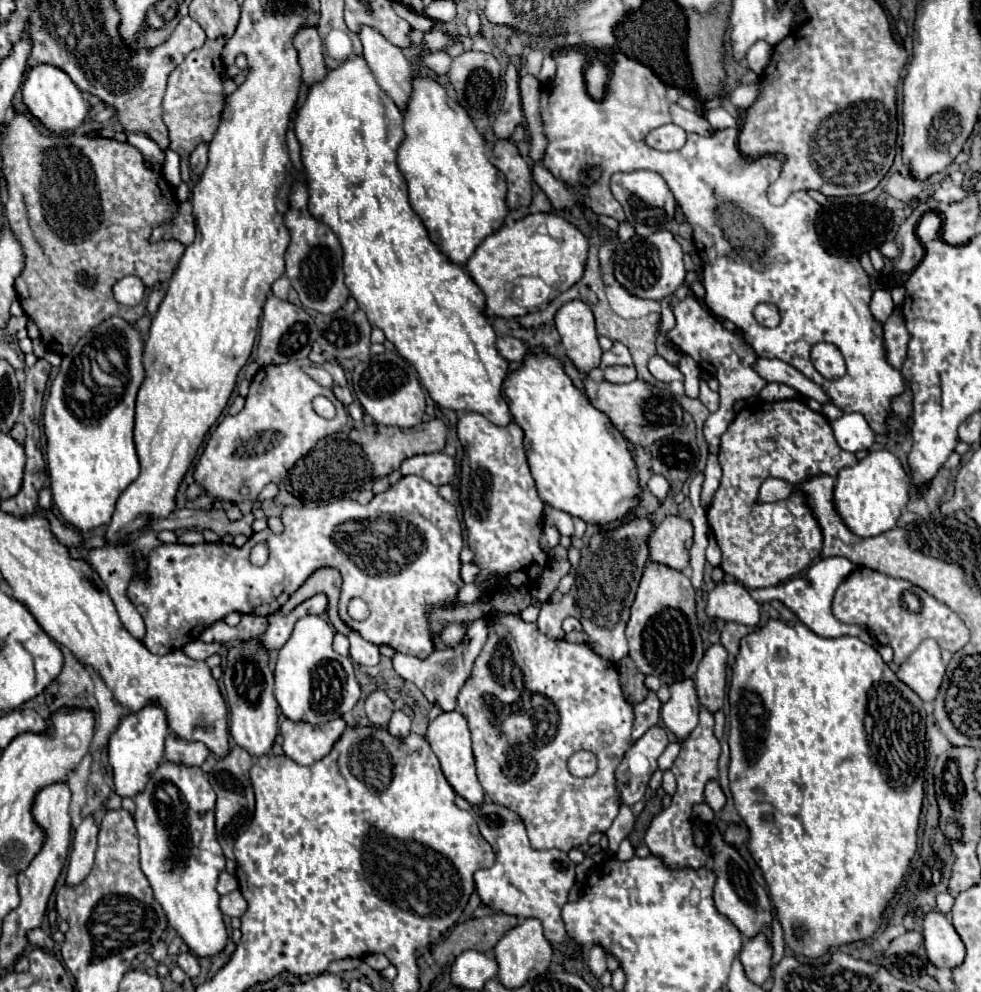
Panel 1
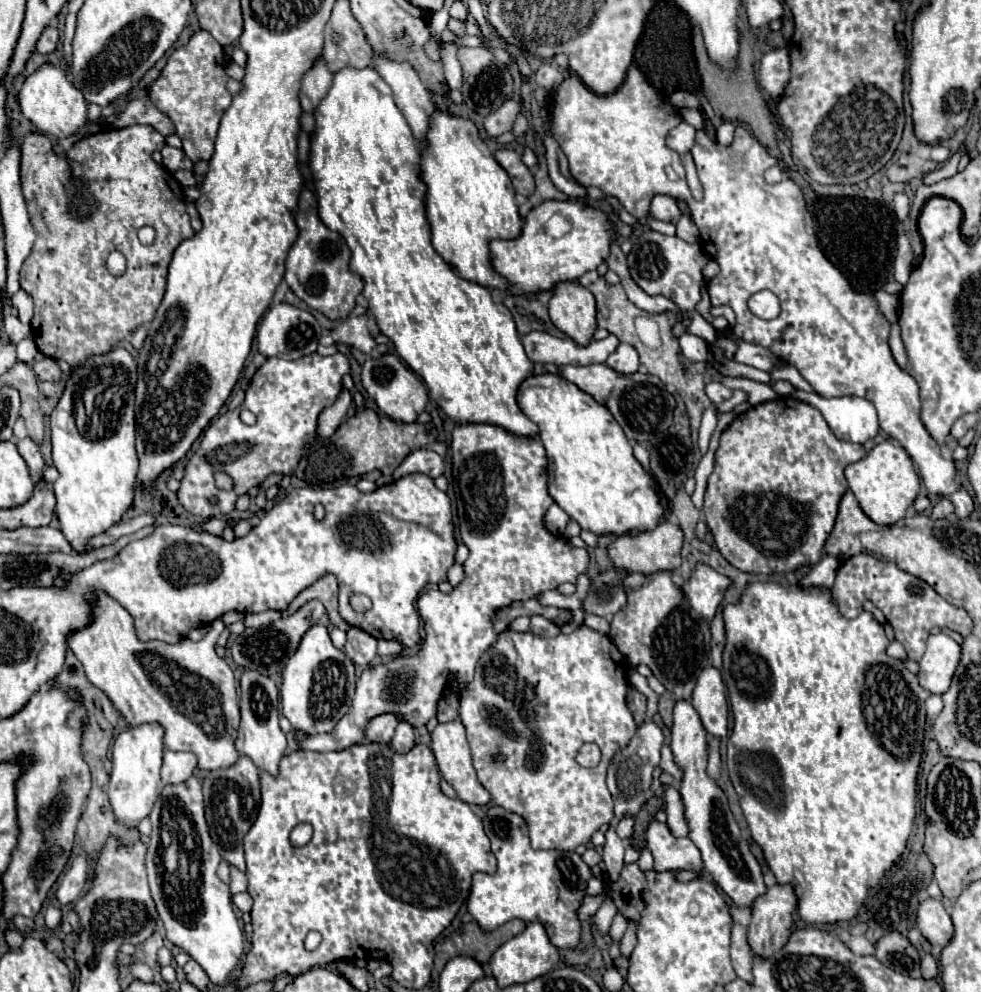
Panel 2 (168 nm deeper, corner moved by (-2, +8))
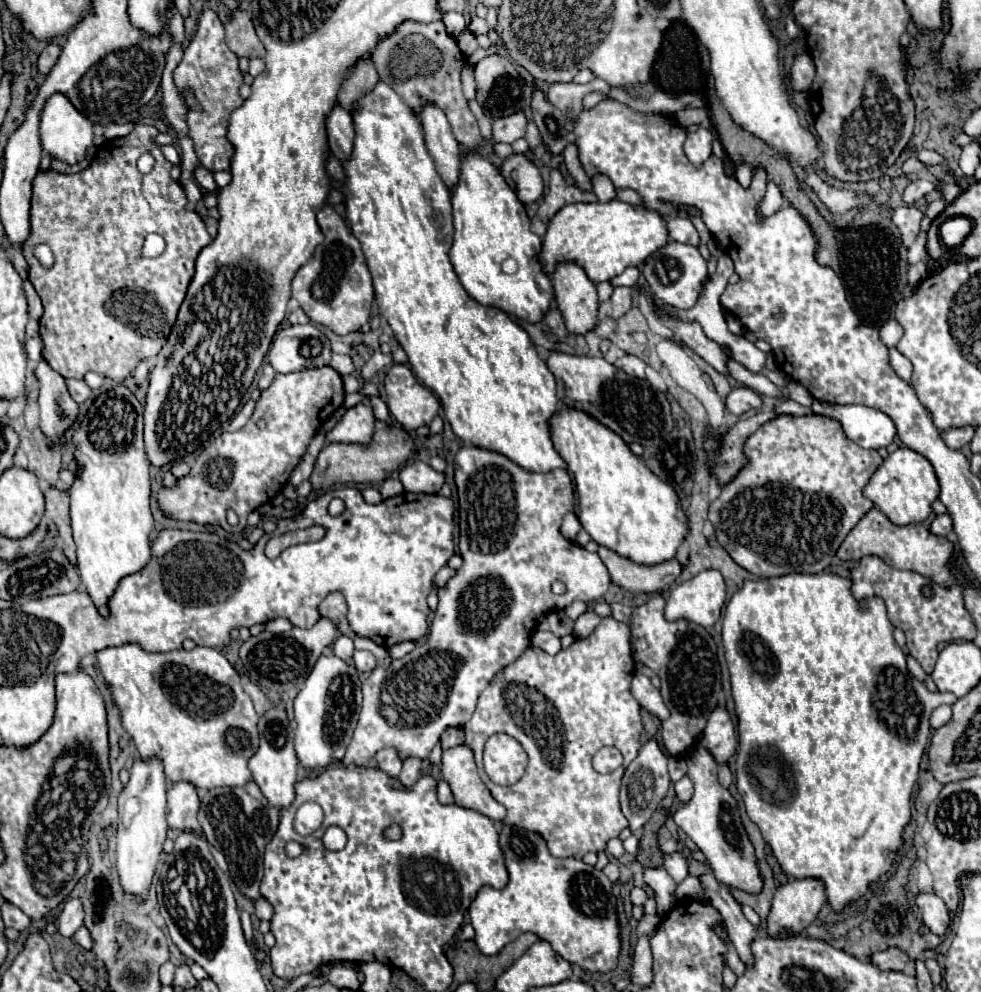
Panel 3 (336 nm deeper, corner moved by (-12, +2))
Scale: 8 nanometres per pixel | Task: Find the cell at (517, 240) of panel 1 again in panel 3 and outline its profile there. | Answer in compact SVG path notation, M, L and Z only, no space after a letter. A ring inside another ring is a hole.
M610 200L606 204L602 202L594 202L594 204L568 204L564 206L548 224L548 232L542 244L542 252L540 252L540 262L544 266L544 270L550 274L554 272L558 262L564 260L574 260L576 264L580 264L588 278L592 282L604 282L610 280L618 274L622 274L628 266L640 266L652 252L656 252L658 248L662 248L664 244L668 244L668 226L666 226L666 218L658 212L658 210L648 210L646 206L632 206L628 202L622 200Z

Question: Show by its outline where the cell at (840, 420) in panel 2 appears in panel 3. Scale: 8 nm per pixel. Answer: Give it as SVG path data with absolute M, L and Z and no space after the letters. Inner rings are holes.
M814 400L812 410L816 414L838 420L846 436L862 448L882 448L894 442L896 426L880 410L868 406L838 406L820 400Z

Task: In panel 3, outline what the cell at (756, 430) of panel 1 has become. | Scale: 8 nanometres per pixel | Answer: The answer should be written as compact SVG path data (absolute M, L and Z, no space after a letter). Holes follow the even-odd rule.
M778 416L758 428L744 448L748 466L722 488L716 502L710 504L708 520L716 528L720 546L736 564L760 578L774 578L790 572L816 574L830 566L838 546L860 518L874 508L862 494L870 476L882 464L876 450L864 450L844 436L838 420L826 416Z

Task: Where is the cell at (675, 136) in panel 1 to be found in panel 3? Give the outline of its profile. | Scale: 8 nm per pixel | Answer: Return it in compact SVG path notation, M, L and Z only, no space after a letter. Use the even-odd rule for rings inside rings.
M698 128L696 132L688 134L684 152L692 164L700 166L704 160L708 160L712 156L712 140L714 140L712 128Z

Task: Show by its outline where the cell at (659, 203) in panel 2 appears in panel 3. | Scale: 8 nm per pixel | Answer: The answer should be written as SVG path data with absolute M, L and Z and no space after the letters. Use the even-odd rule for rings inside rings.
M670 218L668 220L668 230L670 230L670 238L682 244L692 244L692 246L700 246L700 236L696 232L696 228L692 226L690 220L686 218Z

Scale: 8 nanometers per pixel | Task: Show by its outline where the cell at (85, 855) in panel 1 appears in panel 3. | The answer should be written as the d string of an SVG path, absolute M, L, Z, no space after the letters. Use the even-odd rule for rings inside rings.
M70 898L60 914L58 920L58 934L72 938L74 932L82 926L84 922L84 910L82 910L82 902L78 898Z

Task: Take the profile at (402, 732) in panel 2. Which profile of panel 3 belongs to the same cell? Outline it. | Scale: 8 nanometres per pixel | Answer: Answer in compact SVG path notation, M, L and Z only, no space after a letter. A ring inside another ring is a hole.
M408 758L404 760L404 766L402 766L402 772L400 772L400 782L404 788L410 788L418 778L420 778L420 772L422 772L422 760L418 758Z

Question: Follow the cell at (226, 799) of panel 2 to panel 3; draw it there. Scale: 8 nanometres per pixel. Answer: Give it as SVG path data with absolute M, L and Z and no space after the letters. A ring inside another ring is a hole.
M250 780L240 788L214 788L200 800L198 820L208 842L218 848L228 862L230 876L238 888L238 892L256 902L260 896L260 882L264 874L264 846L276 834L280 822L280 810L272 808L260 788Z

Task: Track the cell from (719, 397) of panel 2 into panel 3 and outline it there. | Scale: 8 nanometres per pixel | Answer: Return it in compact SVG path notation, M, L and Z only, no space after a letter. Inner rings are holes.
M740 386L740 388L730 392L730 396L726 398L726 406L728 406L728 410L732 414L742 416L744 412L748 412L752 408L760 408L762 406L762 398L754 390L750 390L746 386Z

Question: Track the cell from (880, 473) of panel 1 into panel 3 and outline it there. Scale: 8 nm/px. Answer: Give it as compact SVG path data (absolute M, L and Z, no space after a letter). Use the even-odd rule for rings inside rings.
M910 448L894 450L884 464L872 474L870 482L864 488L864 496L880 508L890 522L904 526L904 524L920 524L932 514L932 502L938 498L940 486L932 464L918 452Z

